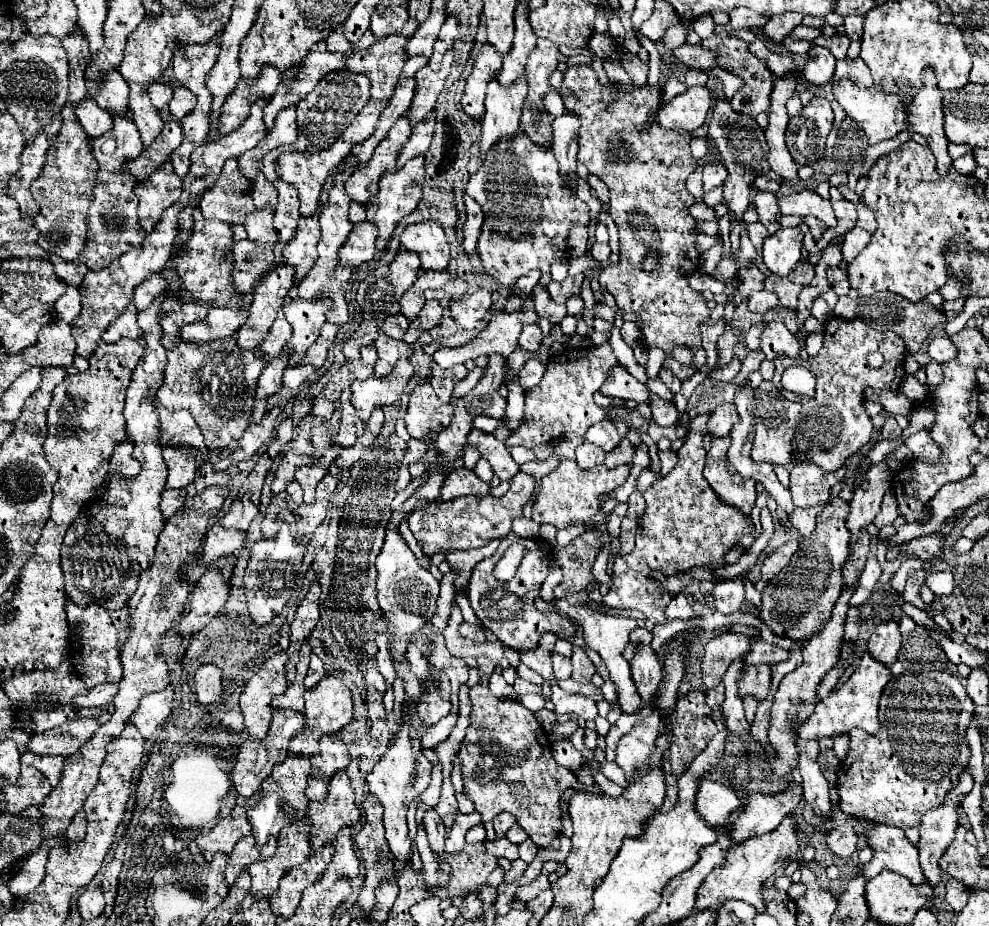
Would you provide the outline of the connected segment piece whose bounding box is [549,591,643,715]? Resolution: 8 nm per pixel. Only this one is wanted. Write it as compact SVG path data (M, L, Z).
M585 591L583 595L569 595L569 597L561 599L561 601L555 600L552 602L549 601L549 603L554 605L557 611L565 613L571 621L575 621L577 625L581 625L581 629L583 629L583 633L585 633L587 645L589 645L593 651L597 651L597 653L601 655L601 659L603 659L603 663L605 663L605 667L607 667L607 671L609 671L609 679L613 681L613 685L615 685L615 689L617 689L617 697L619 697L619 705L621 705L623 713L629 713L629 715L639 713L639 711L643 709L643 701L641 701L641 697L639 697L639 693L637 693L637 689L635 689L635 683L633 683L633 679L631 679L629 661L623 657L623 649L625 649L625 645L629 643L629 633L631 633L631 629L637 627L637 621L635 621L635 619L629 619L629 617L613 619L613 617L609 617L609 615L603 615L603 613L599 613L599 611L593 611L593 609L589 609L587 605L581 603L581 601L585 599L585 595L587 595L587 591Z

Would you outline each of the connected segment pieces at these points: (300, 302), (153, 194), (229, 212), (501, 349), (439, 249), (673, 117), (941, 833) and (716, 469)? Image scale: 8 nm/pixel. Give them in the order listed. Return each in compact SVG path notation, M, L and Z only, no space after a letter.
M291 297L283 305L285 319L293 327L293 337L289 341L289 347L293 353L289 361L291 367L297 365L299 355L303 355L303 351L311 347L311 343L315 343L315 339L319 337L319 329L325 323L325 311L331 307L333 307L333 301L329 297L319 297L313 301Z
M171 163L157 169L147 183L135 185L135 193L139 195L139 223L145 233L151 233L163 211L179 201L181 187L183 183L171 171Z
M229 159L225 162L215 185L201 197L199 207L201 207L203 217L207 217L207 219L217 219L217 221L223 221L223 223L229 223L229 225L237 225L237 223L243 223L249 213L255 211L251 193L253 193L253 183L241 175L237 160Z
M531 297L515 313L495 313L487 329L481 335L477 335L471 343L455 349L447 347L439 349L435 353L435 361L441 367L453 367L455 363L465 363L479 355L489 355L489 353L511 355L517 349L517 339L521 335L523 325L529 323L537 323L537 311Z
M435 221L407 225L401 233L401 245L421 259L423 271L445 271L449 263L449 245L443 227Z
M689 87L659 109L657 123L665 129L683 129L691 133L705 123L711 101L713 91L709 87Z
M967 771L961 773L959 785L947 795L945 803L933 811L927 811L921 817L921 827L919 827L919 861L925 879L929 881L931 887L941 883L941 871L939 871L939 855L951 845L957 829L957 803L963 801L963 797L973 789L973 779Z
M711 437L711 449L707 451L707 463L703 475L711 489L717 493L719 501L739 509L743 515L749 515L755 505L755 483L743 479L727 459L727 449L731 437Z

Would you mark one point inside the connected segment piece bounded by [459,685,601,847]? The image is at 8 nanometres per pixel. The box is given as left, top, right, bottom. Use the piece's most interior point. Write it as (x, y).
(507, 764)

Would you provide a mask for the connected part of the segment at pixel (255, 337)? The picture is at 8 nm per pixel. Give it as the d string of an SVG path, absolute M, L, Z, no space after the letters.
M277 265L259 281L249 307L249 321L237 331L237 345L241 349L257 349L267 337L277 311L293 287L293 277L295 267Z

